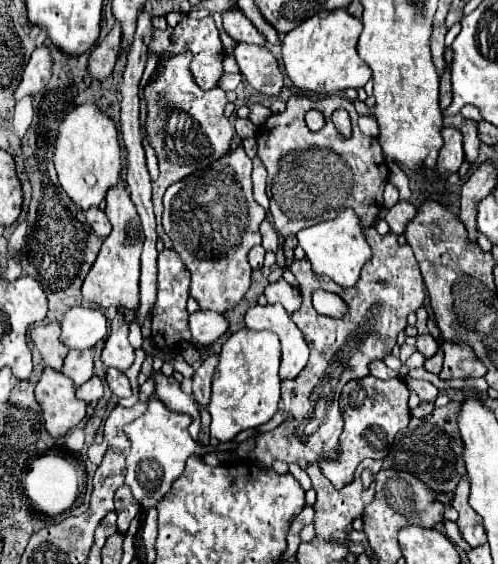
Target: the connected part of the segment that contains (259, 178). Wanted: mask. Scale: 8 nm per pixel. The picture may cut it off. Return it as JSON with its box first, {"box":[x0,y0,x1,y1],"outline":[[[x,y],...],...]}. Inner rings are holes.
{"box":[252,156,268,211],"outline":[[[256,156],[252,160],[254,168],[252,168],[252,182],[254,182],[254,198],[256,202],[268,211],[268,196],[266,196],[266,168],[264,164],[260,162],[260,158]]]}

